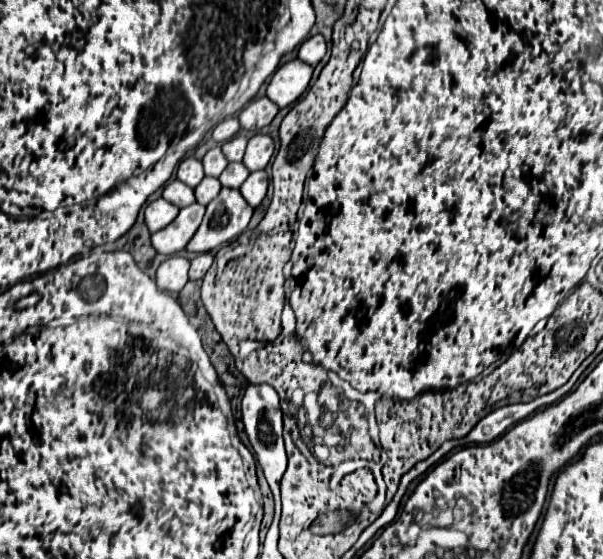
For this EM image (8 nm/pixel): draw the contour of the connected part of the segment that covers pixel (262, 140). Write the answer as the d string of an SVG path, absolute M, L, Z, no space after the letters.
M255 134L255 136L249 140L249 144L247 144L243 164L245 164L251 172L263 170L263 168L269 164L269 160L271 160L271 156L273 156L273 150L275 150L275 146L273 146L271 136L267 136L267 134Z

